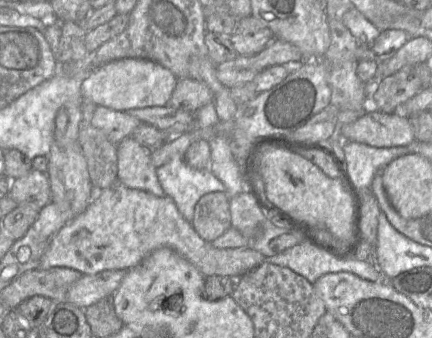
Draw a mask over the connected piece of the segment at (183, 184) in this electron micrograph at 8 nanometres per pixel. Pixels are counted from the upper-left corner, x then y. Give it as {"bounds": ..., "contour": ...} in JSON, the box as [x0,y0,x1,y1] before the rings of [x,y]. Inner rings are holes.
{"bounds":[156,156,224,224],"contour":[[[175,156],[156,169],[165,194],[173,199],[180,214],[192,224],[195,205],[205,194],[224,192],[224,184],[208,169],[188,166],[184,156]]]}

